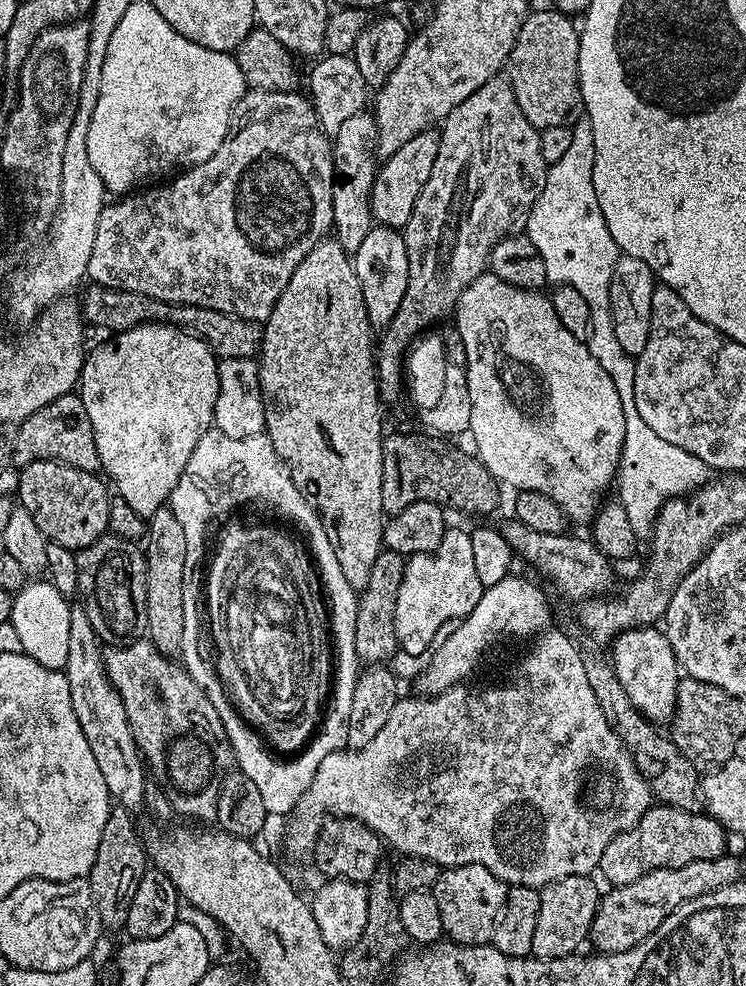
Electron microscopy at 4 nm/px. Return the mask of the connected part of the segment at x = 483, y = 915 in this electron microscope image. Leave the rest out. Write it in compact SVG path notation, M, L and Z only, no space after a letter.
M467 864L457 868L446 868L441 871L440 877L436 880L436 887L431 889L434 898L438 902L438 910L442 913L442 926L447 939L454 944L487 944L491 941L492 931L496 925L498 914L506 902L506 894L509 885L499 880L486 866Z

